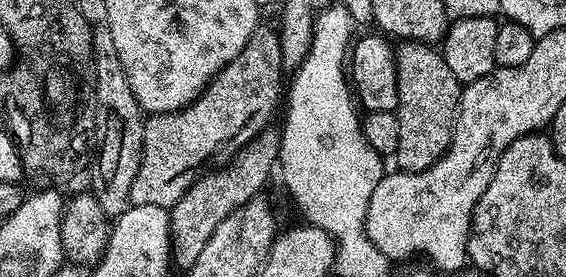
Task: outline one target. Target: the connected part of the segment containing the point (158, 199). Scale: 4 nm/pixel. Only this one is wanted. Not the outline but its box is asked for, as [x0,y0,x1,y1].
[130,28,284,206]

